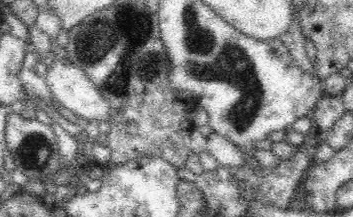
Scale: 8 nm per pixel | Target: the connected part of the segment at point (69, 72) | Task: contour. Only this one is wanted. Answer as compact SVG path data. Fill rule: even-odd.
M54 57L54 63L47 69L44 79L53 97L68 111L84 118L88 123L98 121L101 126L106 125L110 117L110 105L102 98L101 92L92 84L86 73L80 67L74 66L68 57Z

